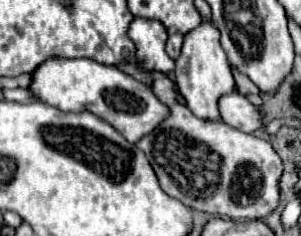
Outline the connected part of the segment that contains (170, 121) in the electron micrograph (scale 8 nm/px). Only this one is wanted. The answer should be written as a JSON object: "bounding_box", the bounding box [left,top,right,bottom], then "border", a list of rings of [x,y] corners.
{"bounding_box":[136,72,284,220],"border":[[[152,72],[152,76],[152,90],[170,106],[170,116],[136,146],[150,160],[162,190],[194,210],[230,216],[232,220],[258,220],[272,214],[280,204],[278,182],[284,172],[284,164],[272,144],[252,134],[238,132],[222,120],[206,122],[196,118],[190,108],[178,102],[172,82],[164,74]]]}

